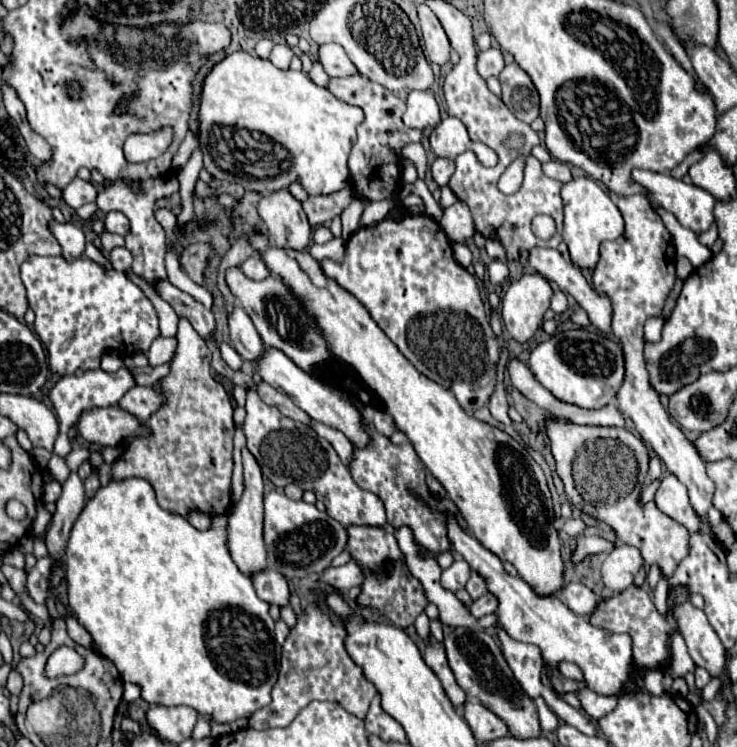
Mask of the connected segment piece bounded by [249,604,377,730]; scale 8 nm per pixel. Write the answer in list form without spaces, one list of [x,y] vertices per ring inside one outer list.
[[[315,604],[307,606],[307,610],[303,612],[303,616],[297,618],[295,628],[289,632],[283,644],[279,680],[271,692],[273,700],[271,704],[267,704],[251,716],[249,726],[255,730],[285,728],[293,722],[297,712],[311,700],[339,702],[349,714],[363,720],[377,690],[369,680],[365,680],[361,668],[349,658],[343,646],[343,638],[343,622],[331,620],[331,616]]]

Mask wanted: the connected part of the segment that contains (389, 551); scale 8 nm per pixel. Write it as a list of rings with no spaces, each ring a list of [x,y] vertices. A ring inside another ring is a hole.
[[[349,526],[349,542],[347,552],[365,568],[365,580],[361,584],[361,596],[359,604],[373,606],[381,614],[385,614],[395,626],[407,628],[415,622],[415,618],[425,610],[427,598],[423,594],[421,584],[409,576],[403,554],[397,546],[395,536],[385,528],[373,528],[373,526]]]

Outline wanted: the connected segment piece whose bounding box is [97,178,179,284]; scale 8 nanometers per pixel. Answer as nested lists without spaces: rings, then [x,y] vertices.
[[[119,178],[119,182],[111,182],[105,186],[103,192],[97,194],[97,206],[101,212],[111,212],[111,210],[119,210],[123,212],[129,222],[129,234],[125,236],[125,246],[127,250],[133,254],[133,264],[131,270],[145,278],[149,284],[153,284],[159,278],[165,278],[165,230],[161,228],[161,224],[155,220],[155,202],[165,198],[167,194],[173,194],[175,190],[179,190],[179,182],[177,178],[147,178],[143,182],[137,182],[137,190],[133,190],[135,184],[131,180],[123,182],[123,178]]]

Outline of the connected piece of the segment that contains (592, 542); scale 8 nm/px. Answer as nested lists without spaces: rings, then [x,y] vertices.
[[[581,536],[577,540],[577,550],[573,554],[573,560],[583,560],[587,554],[597,554],[597,552],[607,552],[611,550],[613,544],[609,544],[607,540],[599,538],[599,536]]]

